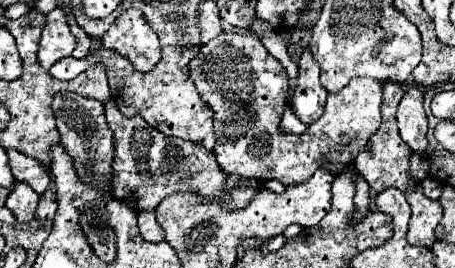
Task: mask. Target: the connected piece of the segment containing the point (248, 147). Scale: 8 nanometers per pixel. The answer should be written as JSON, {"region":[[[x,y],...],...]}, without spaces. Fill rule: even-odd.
{"region":[[[221,32],[217,38],[209,40],[207,44],[199,46],[199,52],[189,62],[189,76],[193,78],[193,84],[197,92],[201,94],[203,102],[215,112],[215,134],[217,144],[213,148],[213,154],[217,158],[217,164],[227,174],[237,174],[245,178],[261,178],[261,180],[281,180],[283,184],[291,182],[307,182],[317,168],[323,168],[325,162],[333,162],[333,172],[339,172],[345,164],[353,164],[357,154],[367,146],[367,140],[371,134],[379,128],[381,114],[381,86],[383,82],[377,82],[373,78],[353,78],[343,90],[329,94],[323,116],[313,122],[313,126],[307,126],[307,130],[301,136],[285,132],[279,122],[283,116],[283,106],[287,98],[287,72],[281,66],[277,58],[273,58],[267,48],[261,44],[261,40],[253,34],[241,34],[241,32]]]}

